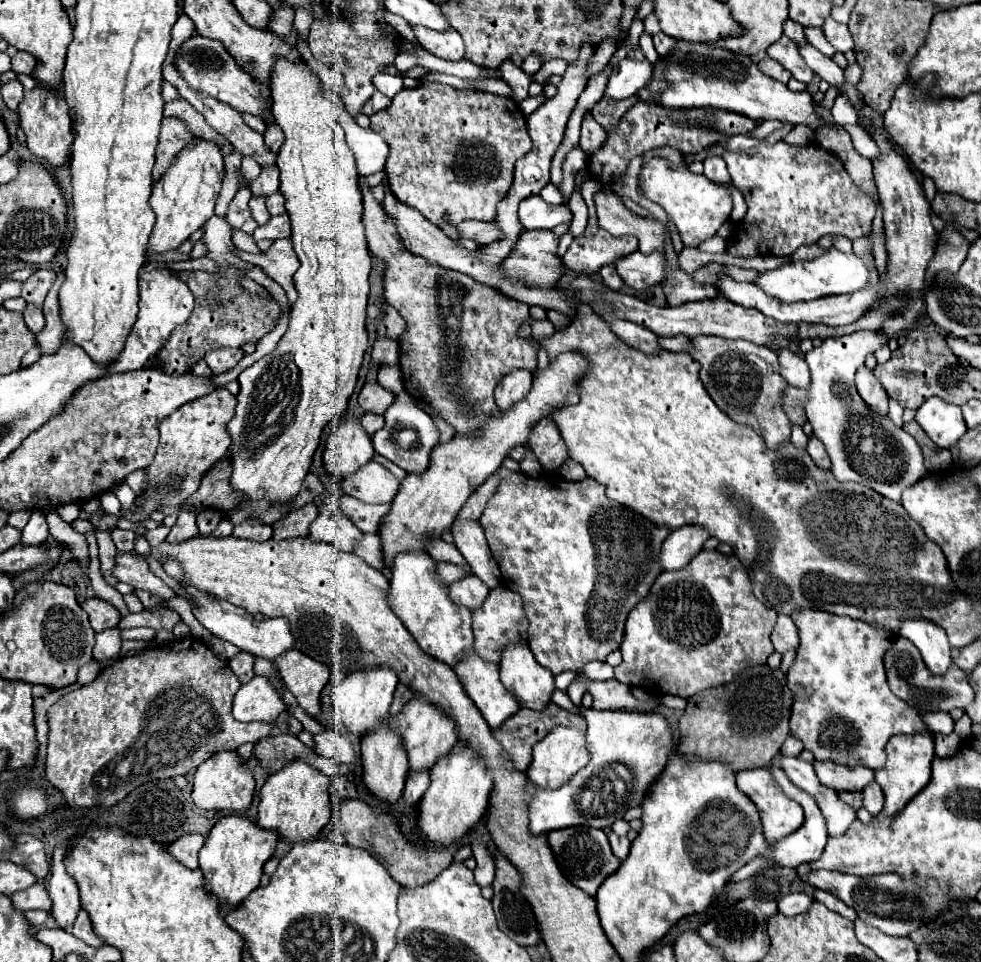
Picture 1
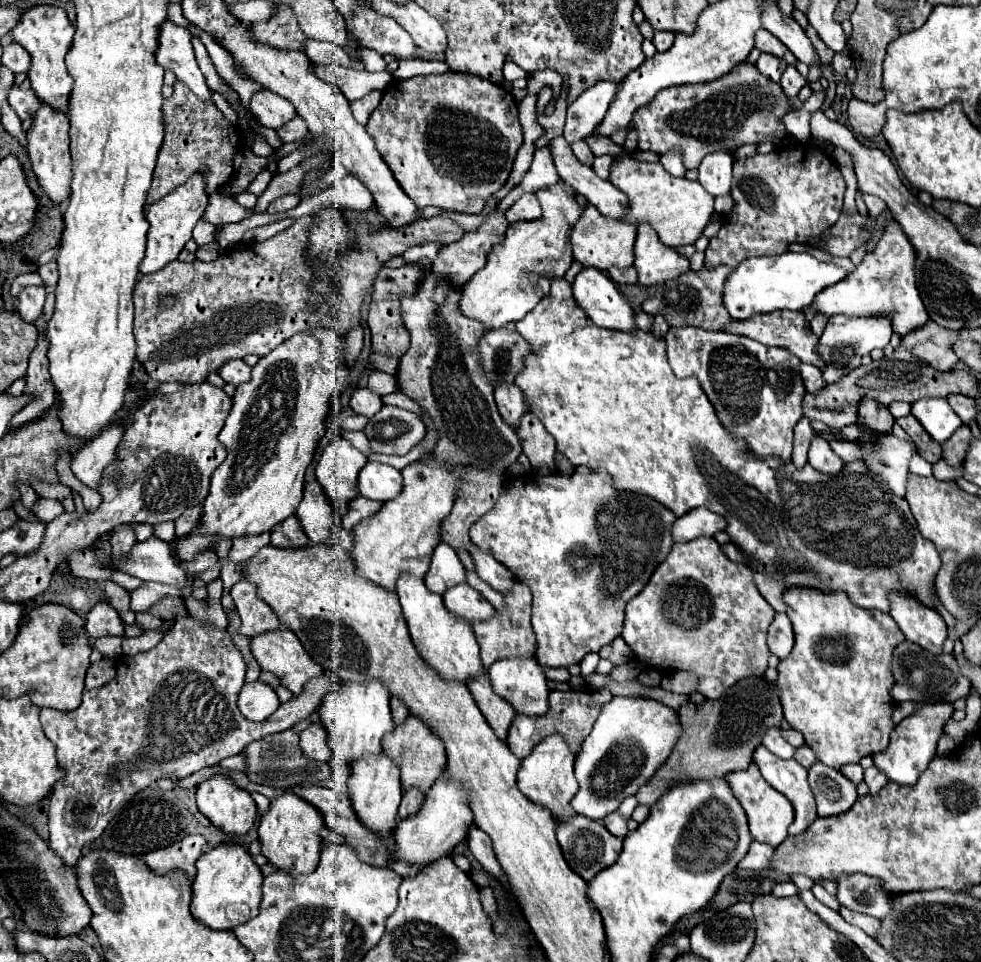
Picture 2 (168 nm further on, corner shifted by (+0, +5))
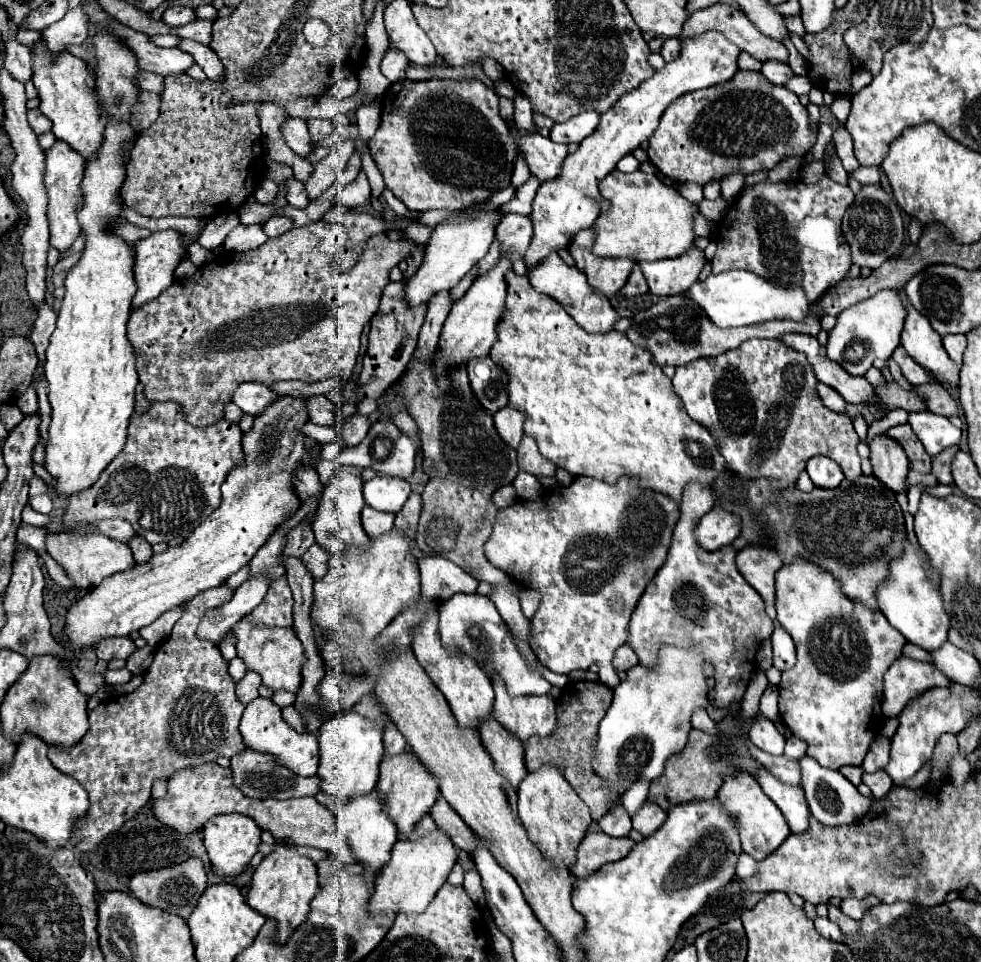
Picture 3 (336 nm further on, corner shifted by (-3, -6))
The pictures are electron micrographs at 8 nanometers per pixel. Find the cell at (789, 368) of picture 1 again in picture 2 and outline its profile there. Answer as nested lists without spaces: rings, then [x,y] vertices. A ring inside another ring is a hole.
[[[801,364],[801,376],[807,392],[819,392],[821,388],[825,388],[825,380],[821,380],[819,368],[813,368],[811,364]]]

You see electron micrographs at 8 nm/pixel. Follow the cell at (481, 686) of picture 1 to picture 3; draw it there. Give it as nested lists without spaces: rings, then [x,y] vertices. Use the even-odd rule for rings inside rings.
[[[492,715],[480,721],[478,727],[480,739],[486,745],[490,757],[494,759],[494,765],[500,775],[508,777],[514,787],[524,779],[528,773],[524,767],[524,747],[518,737],[514,737],[510,731],[506,731]]]

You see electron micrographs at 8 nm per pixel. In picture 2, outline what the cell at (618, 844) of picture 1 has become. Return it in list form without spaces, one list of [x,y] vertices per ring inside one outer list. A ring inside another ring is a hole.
[[[611,812],[609,816],[605,816],[603,818],[603,824],[605,824],[605,828],[611,832],[611,834],[615,834],[615,836],[619,836],[619,838],[625,838],[627,836],[627,820],[619,814],[619,812]]]

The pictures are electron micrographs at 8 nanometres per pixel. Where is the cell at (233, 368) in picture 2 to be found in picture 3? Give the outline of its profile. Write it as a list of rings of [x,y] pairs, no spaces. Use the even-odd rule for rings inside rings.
[[[246,381],[240,383],[240,387],[234,393],[234,403],[250,415],[258,415],[260,411],[264,411],[264,407],[268,407],[268,403],[276,397],[274,391],[270,391],[266,385],[256,383],[256,381]]]

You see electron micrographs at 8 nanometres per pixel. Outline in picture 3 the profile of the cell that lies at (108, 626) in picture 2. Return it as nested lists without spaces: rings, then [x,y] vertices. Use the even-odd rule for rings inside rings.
[[[106,637],[100,643],[96,643],[94,649],[98,659],[110,661],[110,659],[128,659],[136,647],[130,637]]]

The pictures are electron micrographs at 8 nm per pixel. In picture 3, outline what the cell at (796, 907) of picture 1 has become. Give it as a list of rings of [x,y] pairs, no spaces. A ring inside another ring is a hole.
[[[816,917],[816,919],[814,919],[814,925],[816,925],[818,933],[820,933],[822,937],[830,939],[830,941],[838,941],[838,943],[842,943],[842,941],[848,939],[848,935],[842,933],[840,927],[836,927],[836,923],[832,923],[832,921],[826,919],[826,917]]]

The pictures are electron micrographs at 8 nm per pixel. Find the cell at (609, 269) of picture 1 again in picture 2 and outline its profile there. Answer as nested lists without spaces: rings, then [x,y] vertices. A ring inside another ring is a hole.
[[[631,266],[631,268],[625,268],[625,270],[617,270],[617,268],[611,268],[609,270],[609,278],[615,282],[615,284],[633,284],[637,282],[637,270]]]

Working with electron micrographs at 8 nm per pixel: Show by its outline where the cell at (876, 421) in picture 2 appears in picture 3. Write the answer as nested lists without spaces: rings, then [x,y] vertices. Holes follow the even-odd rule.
[[[876,435],[870,443],[870,461],[874,475],[886,485],[892,487],[892,491],[906,491],[906,473],[908,473],[908,457],[902,449],[902,445],[888,437],[888,435]]]

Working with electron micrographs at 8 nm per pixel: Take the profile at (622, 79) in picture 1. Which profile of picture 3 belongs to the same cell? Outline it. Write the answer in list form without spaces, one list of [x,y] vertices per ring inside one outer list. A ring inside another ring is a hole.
[[[582,111],[564,123],[556,123],[550,131],[550,137],[556,143],[580,143],[588,135],[596,131],[600,123],[600,113],[596,111]]]

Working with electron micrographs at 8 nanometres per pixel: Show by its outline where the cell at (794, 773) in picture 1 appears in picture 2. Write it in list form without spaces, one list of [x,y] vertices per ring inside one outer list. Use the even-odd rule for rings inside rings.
[[[769,728],[761,740],[761,744],[765,748],[769,748],[773,754],[777,754],[779,758],[793,758],[795,748],[791,744],[787,744],[781,736],[781,728]]]

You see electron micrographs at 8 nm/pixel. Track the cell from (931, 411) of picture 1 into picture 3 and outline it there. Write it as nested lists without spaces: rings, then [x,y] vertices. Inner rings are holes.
[[[922,411],[922,413],[910,413],[908,423],[914,429],[916,437],[922,441],[928,455],[938,455],[942,449],[960,443],[962,431],[954,427],[948,417]]]

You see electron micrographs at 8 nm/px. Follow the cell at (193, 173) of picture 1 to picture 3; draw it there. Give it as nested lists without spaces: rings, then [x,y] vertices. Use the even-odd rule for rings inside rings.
[[[168,229],[168,231],[158,231],[146,239],[136,241],[134,249],[136,249],[134,277],[136,277],[138,291],[134,295],[132,307],[138,307],[140,303],[148,303],[148,299],[154,299],[156,295],[160,295],[164,289],[168,289],[174,283],[174,271],[184,257],[184,241],[182,241],[180,231]]]

